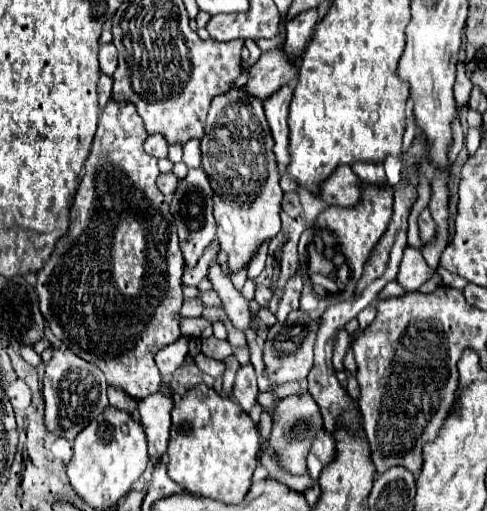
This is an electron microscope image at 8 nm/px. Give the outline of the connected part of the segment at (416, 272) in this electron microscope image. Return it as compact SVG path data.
M407 246L403 252L403 260L399 266L399 276L397 282L407 290L407 292L415 292L419 290L431 276L433 276L433 268L427 266L425 258L421 256L421 250Z

